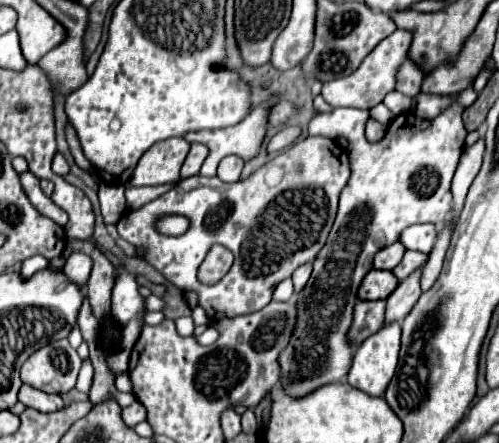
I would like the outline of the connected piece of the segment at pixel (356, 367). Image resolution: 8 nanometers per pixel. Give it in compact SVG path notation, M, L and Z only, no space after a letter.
M383 325L377 333L367 337L353 355L353 365L349 369L349 385L381 397L395 373L399 359L401 325Z

